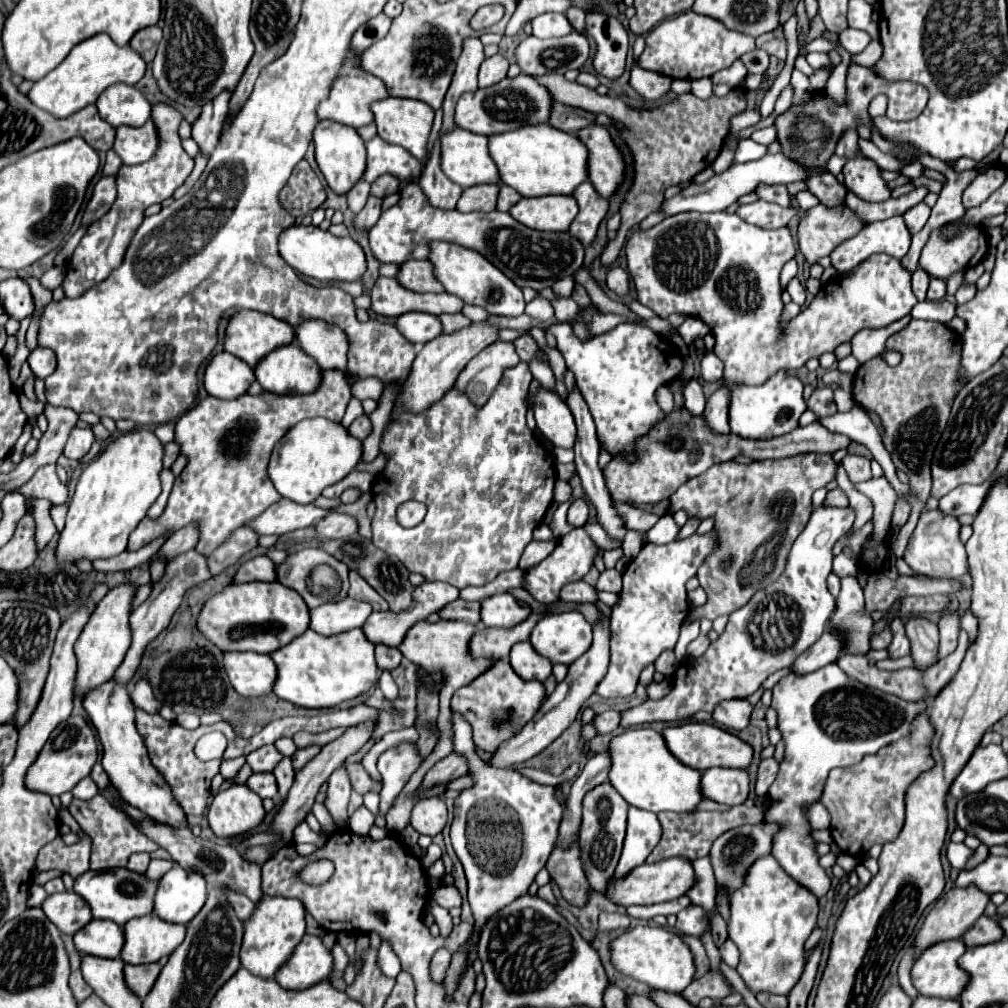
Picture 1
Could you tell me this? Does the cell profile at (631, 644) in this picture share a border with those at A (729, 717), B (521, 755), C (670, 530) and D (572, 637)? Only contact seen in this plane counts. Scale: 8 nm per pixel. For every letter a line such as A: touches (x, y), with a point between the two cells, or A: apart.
A: apart
B: touches (607, 667)
C: touches (659, 545)
D: apart

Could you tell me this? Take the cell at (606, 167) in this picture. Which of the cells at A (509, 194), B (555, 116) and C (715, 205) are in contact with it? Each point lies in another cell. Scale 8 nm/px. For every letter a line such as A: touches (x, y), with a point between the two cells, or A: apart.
A: apart
B: touches (584, 126)
C: apart

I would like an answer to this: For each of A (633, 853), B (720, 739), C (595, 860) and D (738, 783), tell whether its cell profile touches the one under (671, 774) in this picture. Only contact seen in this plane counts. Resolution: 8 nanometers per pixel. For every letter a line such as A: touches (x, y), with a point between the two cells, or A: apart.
A: touches (643, 809)
B: touches (676, 757)
C: touches (618, 793)
D: touches (699, 786)

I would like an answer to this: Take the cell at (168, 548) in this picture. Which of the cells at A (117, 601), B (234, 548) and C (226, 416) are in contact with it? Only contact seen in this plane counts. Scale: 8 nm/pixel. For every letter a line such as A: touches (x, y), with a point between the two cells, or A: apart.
A: apart
B: apart
C: touches (189, 524)

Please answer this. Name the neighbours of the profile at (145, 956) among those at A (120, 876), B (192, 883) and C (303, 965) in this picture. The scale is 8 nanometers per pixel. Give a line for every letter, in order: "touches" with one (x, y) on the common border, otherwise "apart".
A: touches (137, 917)
B: touches (167, 921)
C: apart

